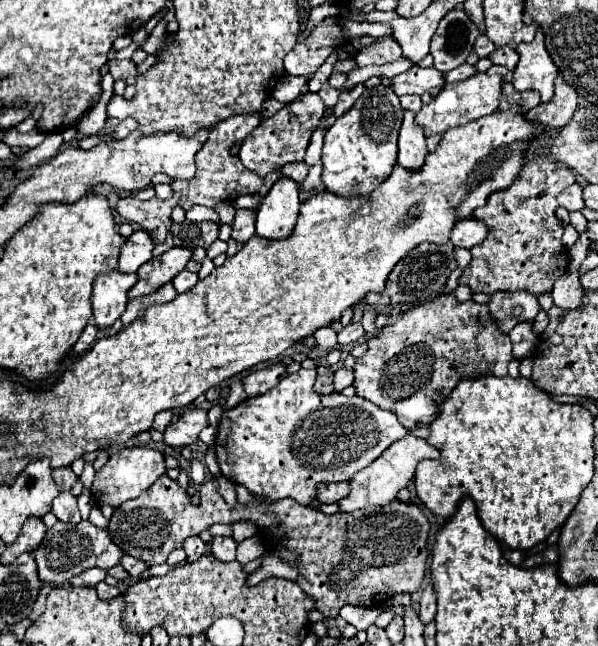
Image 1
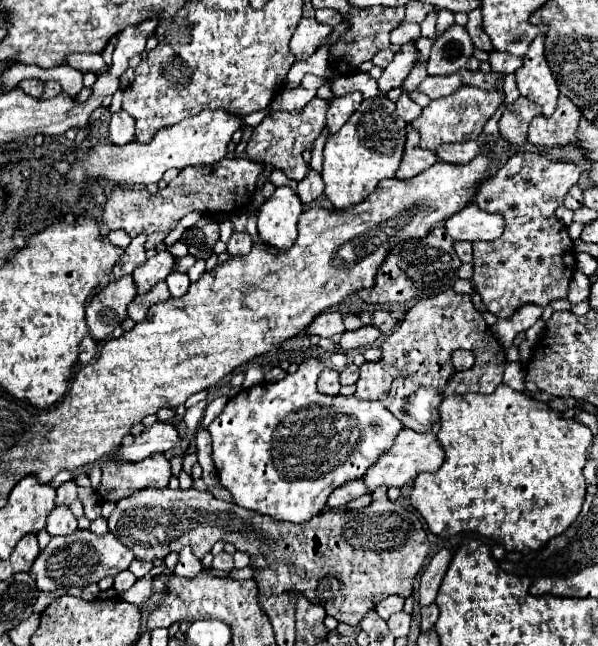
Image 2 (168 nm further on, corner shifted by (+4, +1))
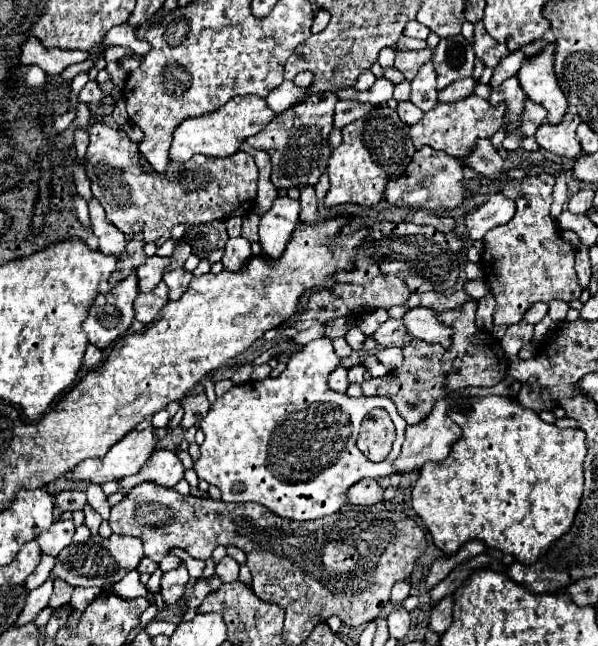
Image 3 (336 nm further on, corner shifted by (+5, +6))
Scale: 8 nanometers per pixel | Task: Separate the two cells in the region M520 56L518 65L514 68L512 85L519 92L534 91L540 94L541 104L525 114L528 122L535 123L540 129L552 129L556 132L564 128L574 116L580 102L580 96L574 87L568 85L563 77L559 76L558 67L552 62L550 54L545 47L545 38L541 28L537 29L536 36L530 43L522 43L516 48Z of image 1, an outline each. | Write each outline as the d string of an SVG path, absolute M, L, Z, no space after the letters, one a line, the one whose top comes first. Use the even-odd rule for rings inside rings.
M541 28L530 43L522 43L516 48L520 56L514 68L512 85L519 92L534 91L540 94L541 104L549 103L555 92L555 79L559 76L558 67L552 62L545 47Z
M558 76L555 79L553 99L549 103L534 107L525 116L528 122L539 125L540 129L552 129L556 132L570 123L580 100L574 87L568 85L563 77Z

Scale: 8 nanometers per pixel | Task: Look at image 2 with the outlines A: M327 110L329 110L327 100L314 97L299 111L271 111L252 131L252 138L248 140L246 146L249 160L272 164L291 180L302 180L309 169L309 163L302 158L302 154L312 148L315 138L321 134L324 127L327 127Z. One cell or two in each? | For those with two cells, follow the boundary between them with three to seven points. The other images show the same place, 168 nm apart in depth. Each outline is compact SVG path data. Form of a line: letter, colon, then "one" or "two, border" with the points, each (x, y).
A: one

